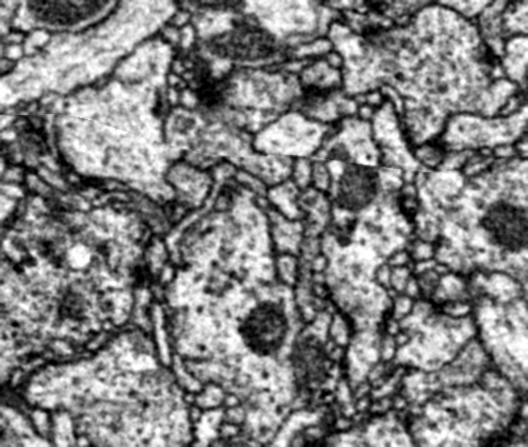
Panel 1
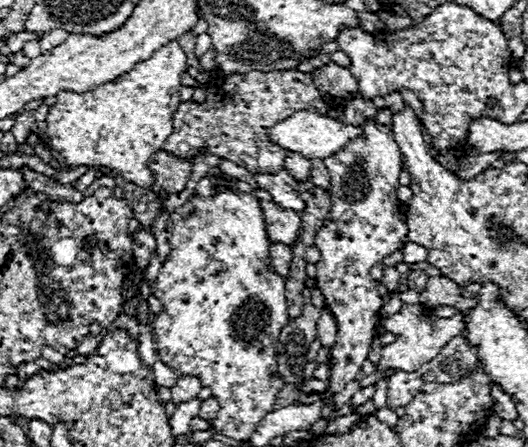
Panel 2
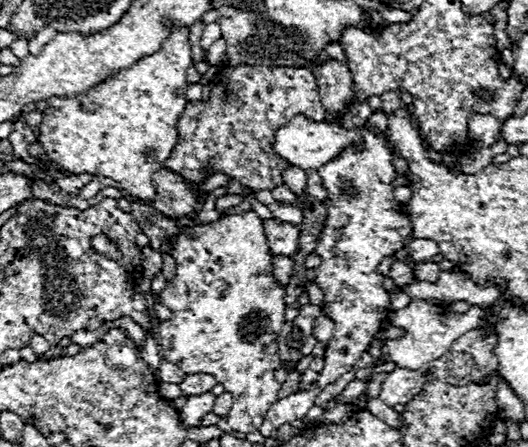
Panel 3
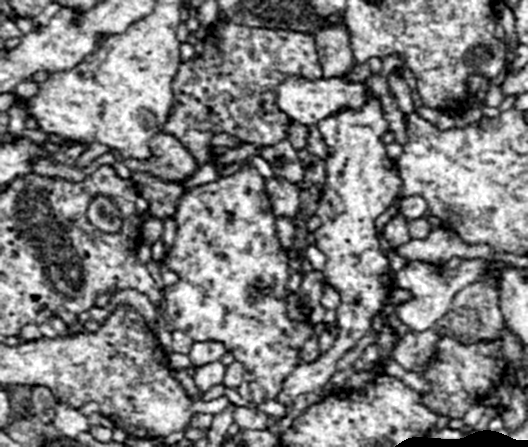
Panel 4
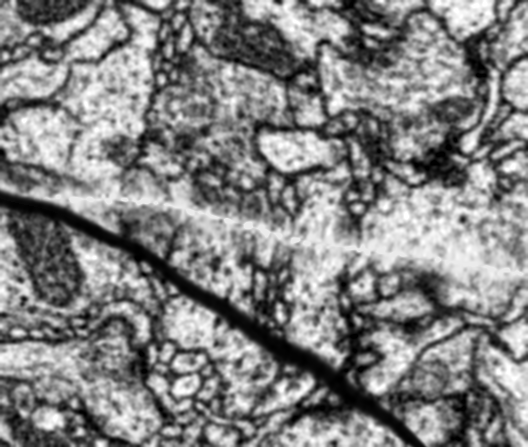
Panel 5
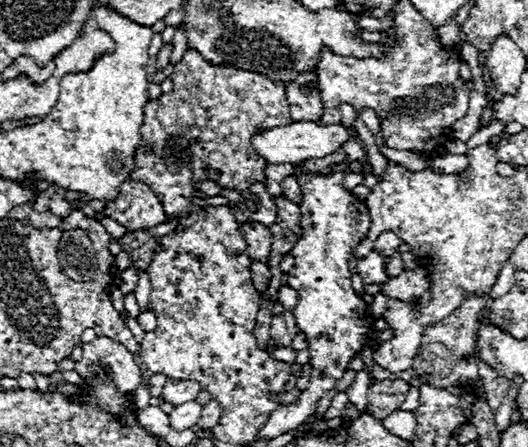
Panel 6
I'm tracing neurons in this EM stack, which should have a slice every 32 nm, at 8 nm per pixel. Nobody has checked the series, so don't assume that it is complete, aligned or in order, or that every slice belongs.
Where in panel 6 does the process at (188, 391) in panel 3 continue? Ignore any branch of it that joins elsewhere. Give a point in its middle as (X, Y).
(177, 393)

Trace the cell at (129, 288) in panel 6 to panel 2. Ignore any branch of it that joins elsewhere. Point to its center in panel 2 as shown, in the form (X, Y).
(143, 244)

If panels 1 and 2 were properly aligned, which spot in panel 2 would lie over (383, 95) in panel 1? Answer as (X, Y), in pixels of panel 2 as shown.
(401, 96)

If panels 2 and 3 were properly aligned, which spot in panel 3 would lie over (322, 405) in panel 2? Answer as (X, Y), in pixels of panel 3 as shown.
(314, 395)

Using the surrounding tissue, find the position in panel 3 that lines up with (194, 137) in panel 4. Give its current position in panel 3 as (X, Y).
(194, 177)

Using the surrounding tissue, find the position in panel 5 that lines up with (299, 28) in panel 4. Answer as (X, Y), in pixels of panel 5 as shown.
(269, 66)

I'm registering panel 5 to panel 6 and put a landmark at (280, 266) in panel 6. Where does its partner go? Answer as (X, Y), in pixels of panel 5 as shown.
(278, 278)

